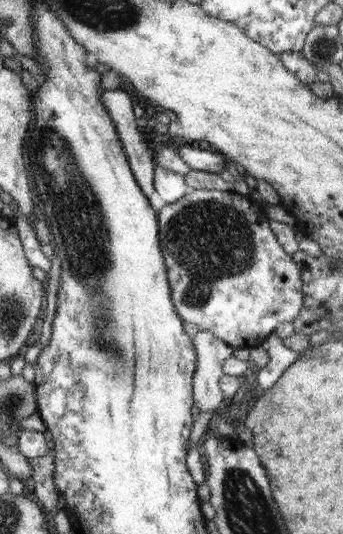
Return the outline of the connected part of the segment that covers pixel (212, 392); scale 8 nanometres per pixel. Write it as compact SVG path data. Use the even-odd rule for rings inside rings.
M199 330L194 336L198 366L194 376L194 400L200 413L221 412L225 394L219 384L223 376L223 363L233 356L233 348L214 337L209 330Z

